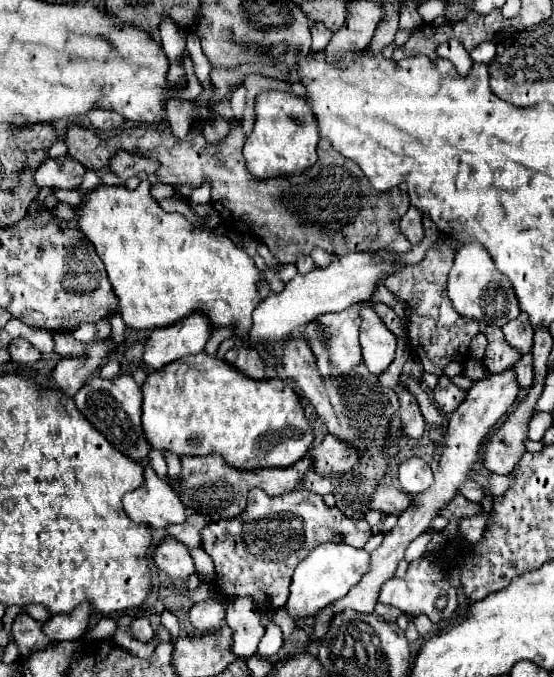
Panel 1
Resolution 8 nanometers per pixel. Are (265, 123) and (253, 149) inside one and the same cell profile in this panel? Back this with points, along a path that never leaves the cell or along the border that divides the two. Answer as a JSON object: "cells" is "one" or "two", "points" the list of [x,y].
{"cells":"one","points":[[259,136]]}

